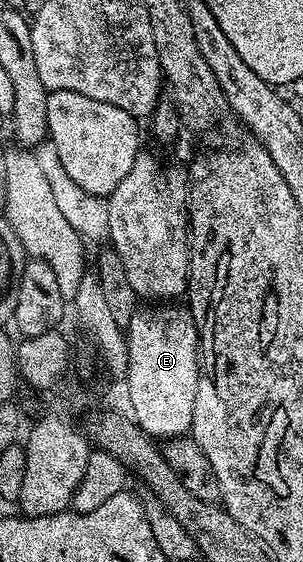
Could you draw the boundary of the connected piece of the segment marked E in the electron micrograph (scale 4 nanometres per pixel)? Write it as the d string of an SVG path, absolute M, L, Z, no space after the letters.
M133 328L125 329L128 345L128 377L125 391L129 395L129 403L134 422L138 423L153 439L180 438L186 436L191 430L194 419L195 396L198 392L198 377L200 375L199 339L133 339Z

